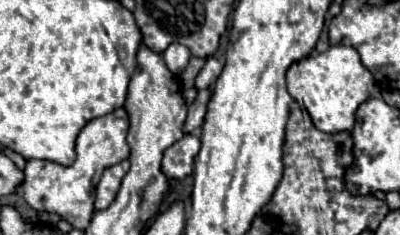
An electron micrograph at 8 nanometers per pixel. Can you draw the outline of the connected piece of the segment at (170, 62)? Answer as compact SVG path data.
M172 43L164 53L162 53L164 61L166 61L166 67L174 73L174 75L180 75L184 69L186 69L186 63L190 61L190 51L180 45L180 43Z

